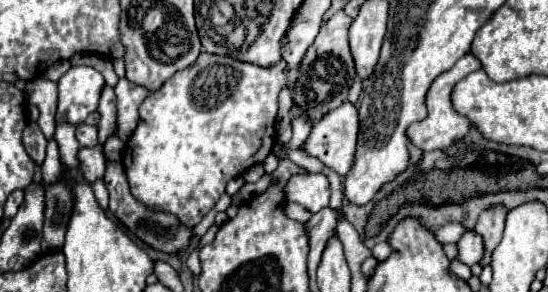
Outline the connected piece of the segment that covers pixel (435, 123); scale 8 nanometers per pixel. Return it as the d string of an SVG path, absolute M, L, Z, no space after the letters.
M466 54L466 56L462 56L462 58L454 64L454 68L442 72L442 74L430 84L430 90L428 90L428 94L426 94L426 108L428 108L426 118L420 120L420 122L410 124L410 128L406 130L406 134L408 134L408 138L410 138L410 142L412 142L414 146L418 146L418 148L424 150L424 152L426 152L426 150L438 150L438 148L444 150L444 148L452 146L456 140L464 138L464 134L470 130L470 122L468 122L468 118L456 114L456 112L452 110L450 92L452 92L452 86L454 86L458 80L462 80L464 76L468 76L470 72L474 72L474 70L478 70L478 68L480 68L480 62L478 62L472 54Z

